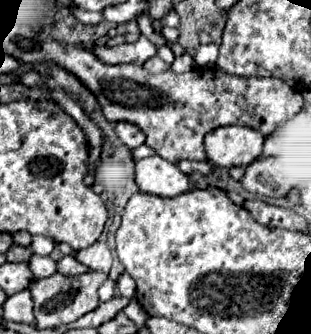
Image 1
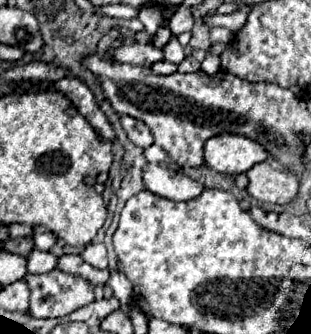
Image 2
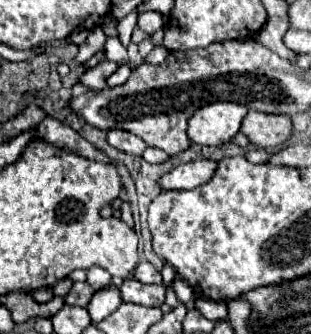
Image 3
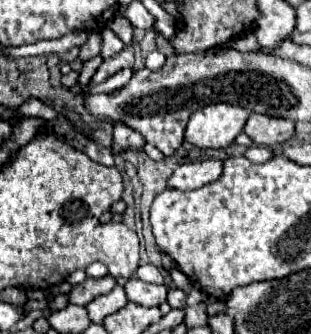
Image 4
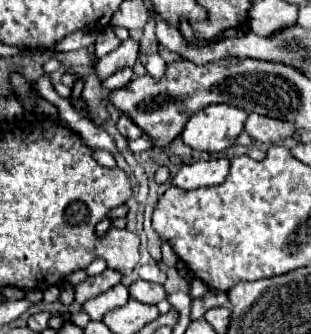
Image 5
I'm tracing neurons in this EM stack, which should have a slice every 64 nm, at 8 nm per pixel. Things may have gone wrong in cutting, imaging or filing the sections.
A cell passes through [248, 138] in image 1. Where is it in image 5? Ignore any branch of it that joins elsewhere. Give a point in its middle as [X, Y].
[215, 128]

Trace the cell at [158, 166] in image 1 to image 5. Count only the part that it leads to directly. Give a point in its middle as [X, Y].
[201, 175]

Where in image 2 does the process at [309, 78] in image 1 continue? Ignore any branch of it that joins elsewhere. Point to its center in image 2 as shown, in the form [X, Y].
[281, 43]

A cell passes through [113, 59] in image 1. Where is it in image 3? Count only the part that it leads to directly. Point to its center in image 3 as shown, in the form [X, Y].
[93, 79]

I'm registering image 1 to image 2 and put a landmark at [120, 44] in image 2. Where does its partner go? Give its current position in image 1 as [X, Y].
[114, 46]

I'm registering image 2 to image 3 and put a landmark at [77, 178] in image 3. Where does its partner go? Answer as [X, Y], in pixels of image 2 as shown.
[81, 140]

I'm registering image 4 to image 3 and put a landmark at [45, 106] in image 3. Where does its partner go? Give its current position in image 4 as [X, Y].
[45, 106]

